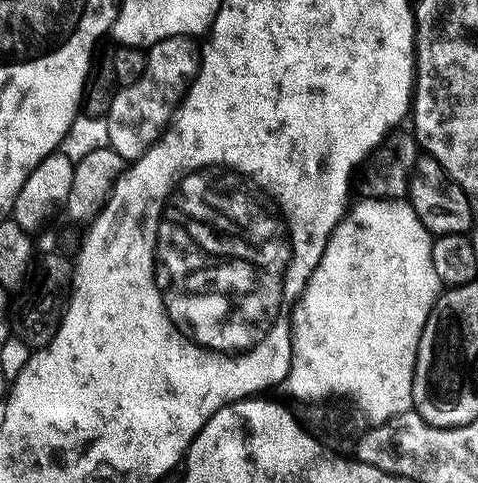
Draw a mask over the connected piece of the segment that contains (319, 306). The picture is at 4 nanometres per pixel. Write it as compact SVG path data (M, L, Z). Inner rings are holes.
M361 199L348 206L347 212L341 217L333 233L329 237L327 247L315 267L315 271L309 276L309 282L305 290L301 292L291 309L291 361L287 386L301 403L321 403L324 397L346 397L354 401L363 412L369 413L370 422L380 423L390 421L395 415L408 413L413 409L413 372L415 371L415 359L419 339L423 335L423 327L435 307L438 297L443 292L443 286L439 275L435 271L435 263L431 259L431 251L435 240L434 234L423 227L419 215L415 215L413 206L408 200L398 199L395 201L374 201L372 199Z

